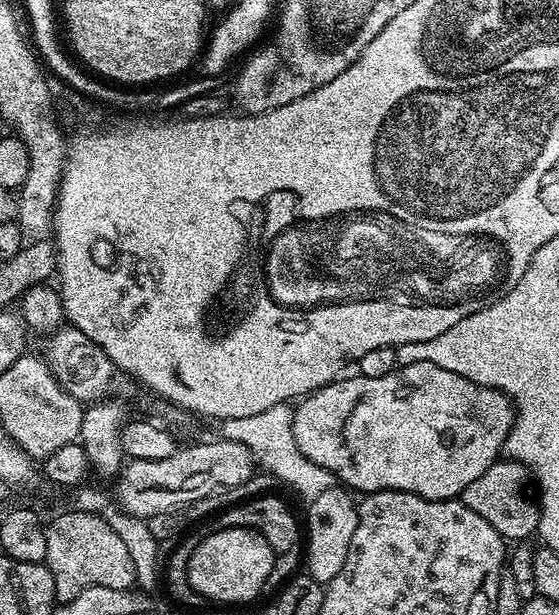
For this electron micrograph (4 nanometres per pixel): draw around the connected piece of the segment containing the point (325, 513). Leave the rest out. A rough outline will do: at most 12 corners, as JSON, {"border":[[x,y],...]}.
{"border":[[335,485],[309,500],[305,574],[328,584],[348,557],[358,509]]}

